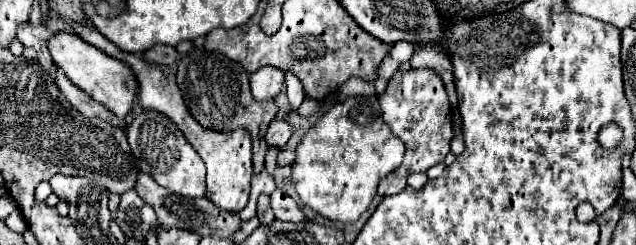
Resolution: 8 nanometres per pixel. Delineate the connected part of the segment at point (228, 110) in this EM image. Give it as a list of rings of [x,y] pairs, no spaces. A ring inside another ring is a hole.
[[[195,50],[181,56],[177,66],[177,86],[183,94],[183,102],[191,116],[205,128],[215,132],[231,132],[235,128],[245,128],[253,140],[253,172],[263,170],[263,160],[267,152],[265,132],[278,112],[274,101],[257,102],[249,90],[249,72],[219,52]]]

